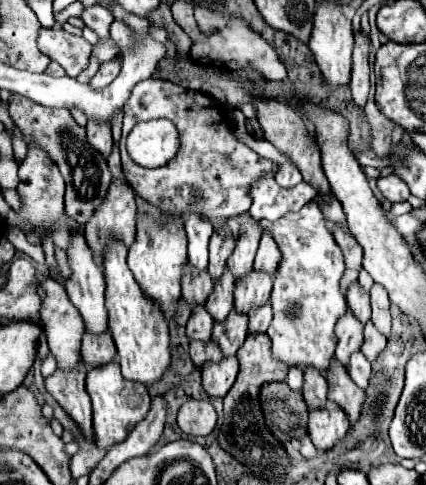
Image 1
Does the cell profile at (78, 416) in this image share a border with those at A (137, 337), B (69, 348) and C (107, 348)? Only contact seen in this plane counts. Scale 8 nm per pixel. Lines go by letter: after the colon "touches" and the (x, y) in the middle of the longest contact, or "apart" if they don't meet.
A: apart
B: touches (69, 372)
C: touches (84, 364)

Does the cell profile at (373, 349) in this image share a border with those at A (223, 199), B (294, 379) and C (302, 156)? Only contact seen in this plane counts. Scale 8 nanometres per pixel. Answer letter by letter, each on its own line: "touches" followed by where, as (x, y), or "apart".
A: apart
B: apart
C: apart

